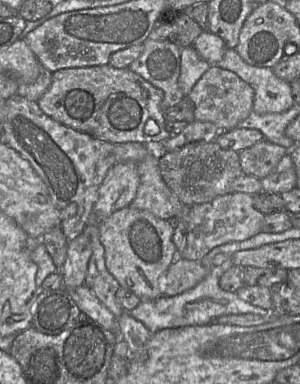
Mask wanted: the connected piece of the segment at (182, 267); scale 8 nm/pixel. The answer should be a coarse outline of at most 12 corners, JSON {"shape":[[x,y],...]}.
{"shape":[[176,258],[159,278],[162,296],[194,288],[207,275],[199,261]]}

